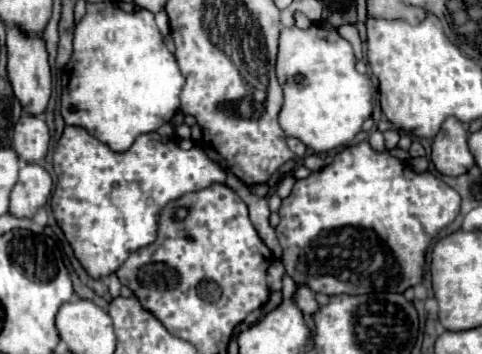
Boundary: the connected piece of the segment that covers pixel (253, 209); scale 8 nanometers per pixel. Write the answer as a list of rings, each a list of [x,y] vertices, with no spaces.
[[[228,174],[226,186],[232,188],[232,190],[246,202],[246,206],[248,206],[248,210],[250,210],[250,220],[252,220],[256,232],[260,234],[260,238],[264,240],[264,244],[272,250],[272,254],[274,254],[276,258],[282,258],[282,248],[280,248],[280,244],[278,244],[278,240],[276,240],[276,232],[274,232],[274,228],[268,224],[270,210],[268,210],[266,198],[260,198],[260,196],[252,194],[252,192],[248,190],[248,186],[246,186],[242,180],[238,180],[234,174]]]

